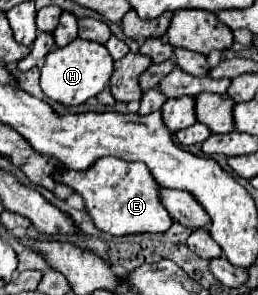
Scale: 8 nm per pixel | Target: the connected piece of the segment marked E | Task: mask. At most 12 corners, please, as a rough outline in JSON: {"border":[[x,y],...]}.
{"border":[[102,157],[56,171],[100,231],[172,225],[144,163]]}

